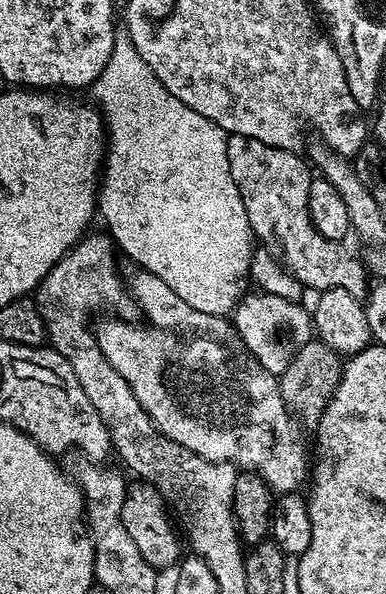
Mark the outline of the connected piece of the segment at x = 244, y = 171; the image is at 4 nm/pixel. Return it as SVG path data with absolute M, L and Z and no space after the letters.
M232 134L227 137L226 143L230 175L240 192L240 200L244 202L244 212L248 214L248 224L255 239L259 243L275 242L282 266L307 291L344 288L344 292L352 292L352 296L365 299L368 293L365 265L359 259L357 262L342 242L320 236L312 224L308 212L311 167L305 161L302 163L295 151L272 148L272 144L260 144L260 140L252 140L248 136Z

